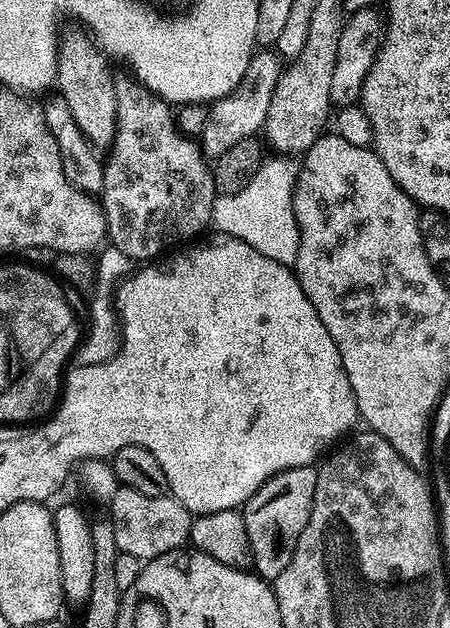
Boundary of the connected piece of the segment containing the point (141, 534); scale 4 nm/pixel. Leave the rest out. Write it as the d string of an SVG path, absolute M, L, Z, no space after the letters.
M119 487L112 501L108 502L107 509L110 509L108 512L111 514L118 550L127 555L135 555L142 563L167 551L180 549L189 541L194 514L189 513L187 507L183 507L183 503L171 495L156 497Z

